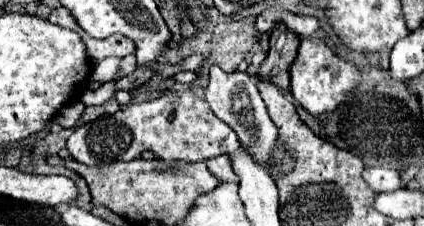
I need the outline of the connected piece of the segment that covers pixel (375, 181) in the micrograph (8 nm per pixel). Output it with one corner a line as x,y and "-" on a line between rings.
365,168
363,180
371,186
373,192
391,192
395,188
401,188
399,172
387,170
387,168

